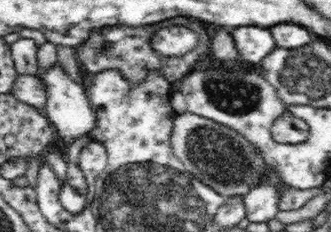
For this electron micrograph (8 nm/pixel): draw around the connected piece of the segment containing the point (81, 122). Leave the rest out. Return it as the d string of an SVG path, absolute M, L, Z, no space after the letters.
M57 65L46 74L40 75L39 78L46 88L46 116L52 123L53 129L58 133L58 138L61 138L64 147L68 143L74 142L75 139L79 142L83 135L89 133L98 124L98 115L92 107L90 97L86 95L85 88L70 81Z

